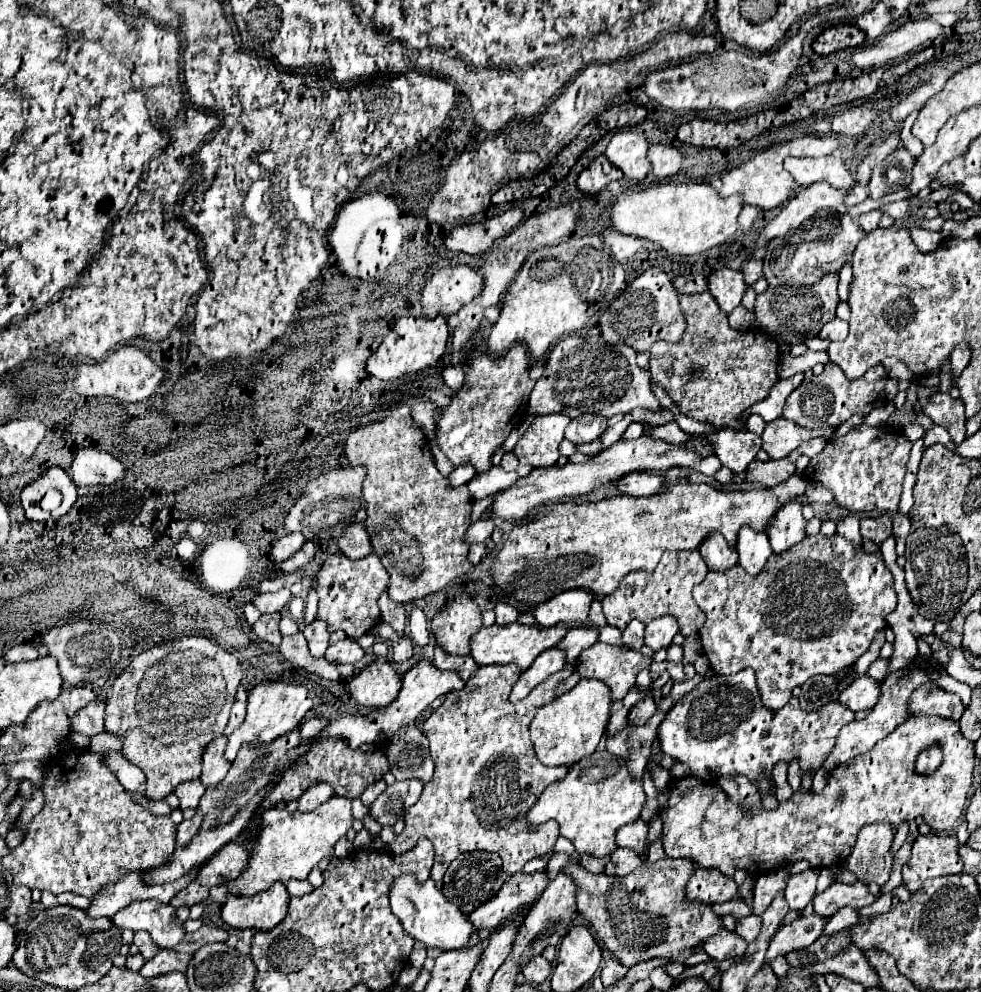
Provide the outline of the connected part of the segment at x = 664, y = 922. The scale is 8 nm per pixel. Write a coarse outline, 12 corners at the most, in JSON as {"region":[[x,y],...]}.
{"region":[[690,859],[626,877],[566,871],[578,911],[626,967],[682,965],[722,915],[682,895]]}

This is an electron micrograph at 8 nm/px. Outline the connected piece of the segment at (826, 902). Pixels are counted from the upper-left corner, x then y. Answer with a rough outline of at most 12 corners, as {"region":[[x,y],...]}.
{"region":[[862,881],[832,883],[814,895],[814,913],[830,917],[838,909],[866,907],[876,897]]}

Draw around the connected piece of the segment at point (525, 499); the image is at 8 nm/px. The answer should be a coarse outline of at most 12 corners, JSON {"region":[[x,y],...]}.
{"region":[[646,435],[594,459],[532,469],[492,495],[484,517],[520,521],[632,471],[722,463]]}

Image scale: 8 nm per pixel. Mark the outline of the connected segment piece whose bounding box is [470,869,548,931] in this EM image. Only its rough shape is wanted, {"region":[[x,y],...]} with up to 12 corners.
{"region":[[544,871],[516,873],[470,921],[494,929],[510,913],[530,909],[544,893]]}

